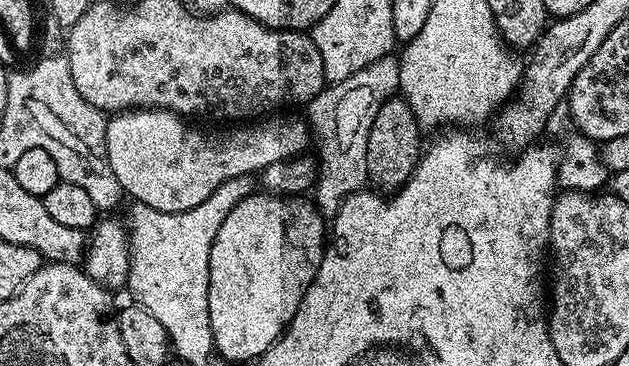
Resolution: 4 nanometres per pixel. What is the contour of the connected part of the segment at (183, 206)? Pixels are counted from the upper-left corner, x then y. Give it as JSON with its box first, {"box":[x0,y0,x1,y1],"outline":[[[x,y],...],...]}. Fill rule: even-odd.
{"box":[106,110,310,212],"outline":[[[125,110],[116,112],[107,119],[108,127],[106,128],[106,152],[110,160],[110,168],[114,172],[114,176],[118,176],[118,184],[121,191],[125,195],[132,197],[133,203],[141,202],[150,208],[158,208],[158,212],[186,212],[190,208],[198,208],[198,204],[202,204],[202,200],[206,200],[206,196],[210,196],[210,192],[214,192],[214,188],[218,188],[218,184],[226,184],[235,178],[247,179],[247,174],[255,175],[261,170],[265,170],[270,164],[278,164],[279,162],[287,162],[290,158],[299,158],[305,153],[304,150],[308,146],[308,138],[310,142],[309,124],[303,117],[300,118],[276,118],[280,116],[272,116],[267,120],[256,120],[251,124],[240,124],[237,130],[224,130],[221,134],[207,134],[204,130],[195,130],[192,126],[187,126],[185,119],[179,114],[172,113],[171,110]]]}

